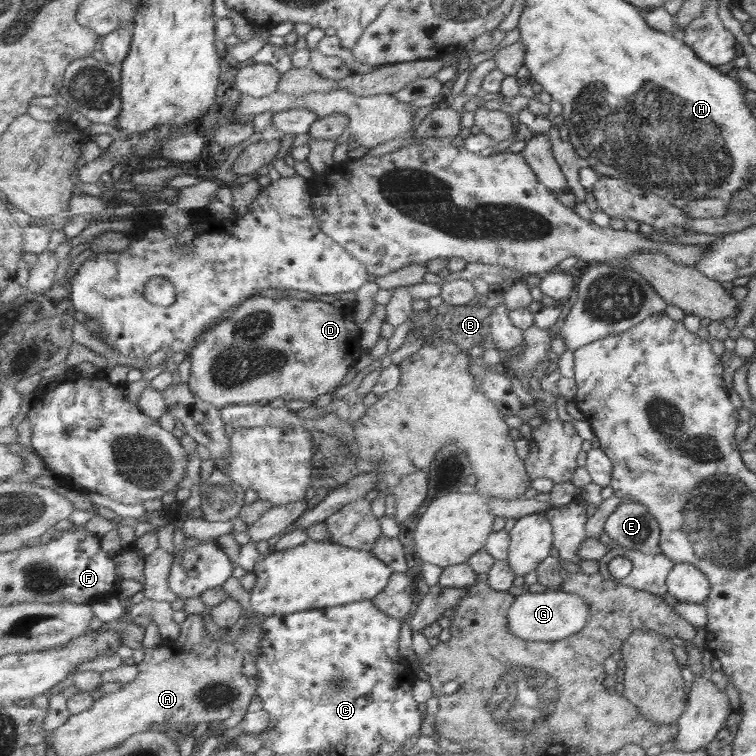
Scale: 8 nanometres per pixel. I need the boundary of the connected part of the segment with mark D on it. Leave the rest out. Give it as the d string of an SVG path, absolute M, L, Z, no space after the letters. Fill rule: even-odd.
M255 295L240 304L227 319L207 331L191 351L189 389L218 409L230 404L268 405L275 398L308 401L340 388L347 374L363 354L362 327L355 322L353 310L335 307L321 300L294 297L269 298Z

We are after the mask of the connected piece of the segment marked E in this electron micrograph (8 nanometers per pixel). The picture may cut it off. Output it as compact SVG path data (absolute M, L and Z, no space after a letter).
M622 501L607 516L602 530L621 548L655 555L658 550L659 527L657 521L642 504Z

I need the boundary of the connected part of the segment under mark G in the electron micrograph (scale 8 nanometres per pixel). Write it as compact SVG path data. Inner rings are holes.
M528 590L520 594L510 611L510 629L522 643L545 644L566 639L588 622L589 604L582 596L561 591Z

